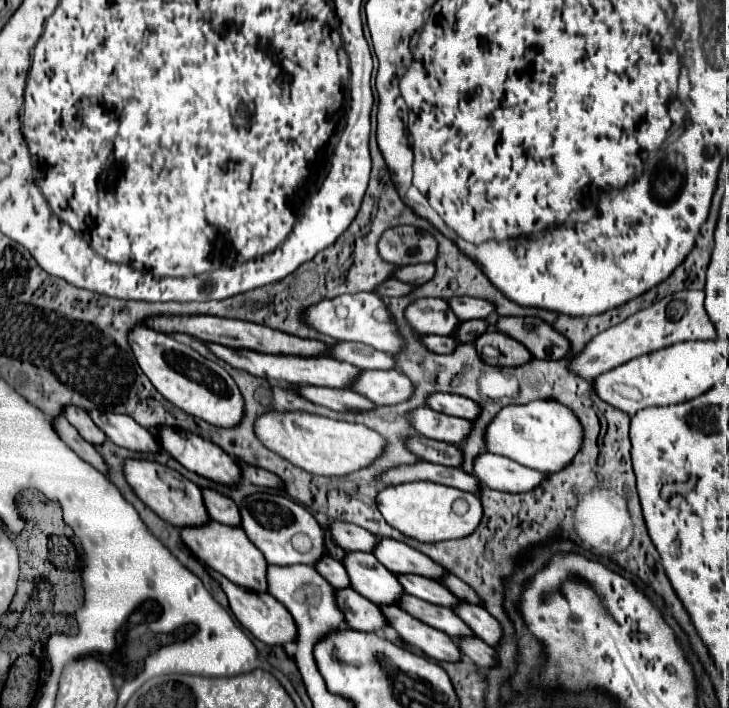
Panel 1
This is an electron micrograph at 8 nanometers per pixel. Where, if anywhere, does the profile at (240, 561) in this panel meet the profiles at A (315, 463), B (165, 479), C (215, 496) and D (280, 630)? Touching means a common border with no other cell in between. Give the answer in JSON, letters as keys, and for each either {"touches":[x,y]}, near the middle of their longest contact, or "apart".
{"A":"apart","B":{"touches":[195,526]},"C":{"touches":[224,523]},"D":{"touches":[237,584]}}

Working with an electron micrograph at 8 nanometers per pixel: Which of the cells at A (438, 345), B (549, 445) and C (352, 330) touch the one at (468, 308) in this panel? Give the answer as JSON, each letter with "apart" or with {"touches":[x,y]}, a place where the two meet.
{"A":"apart","B":"apart","C":"apart"}

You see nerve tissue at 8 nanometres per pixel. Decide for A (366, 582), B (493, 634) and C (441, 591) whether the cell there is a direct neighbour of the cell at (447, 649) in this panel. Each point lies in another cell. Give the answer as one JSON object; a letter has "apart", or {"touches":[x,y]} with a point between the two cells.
{"A":{"touches":[388,604]},"B":"apart","C":"apart"}

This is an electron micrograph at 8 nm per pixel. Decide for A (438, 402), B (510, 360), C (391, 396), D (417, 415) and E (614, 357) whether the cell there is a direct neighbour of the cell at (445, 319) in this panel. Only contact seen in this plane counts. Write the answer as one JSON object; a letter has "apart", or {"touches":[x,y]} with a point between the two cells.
{"A":"apart","B":"apart","C":"apart","D":"apart","E":"apart"}

